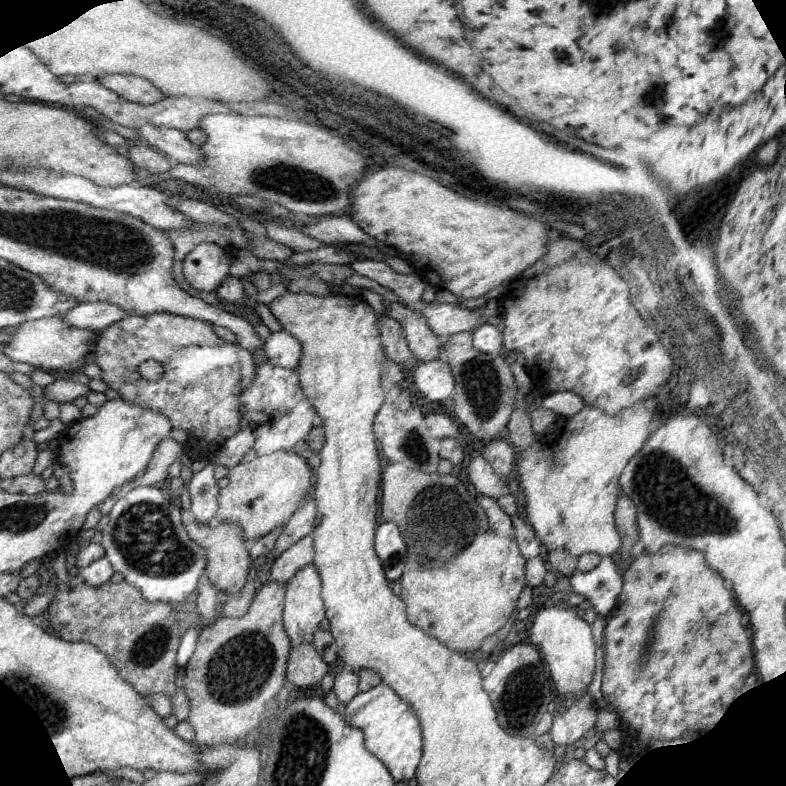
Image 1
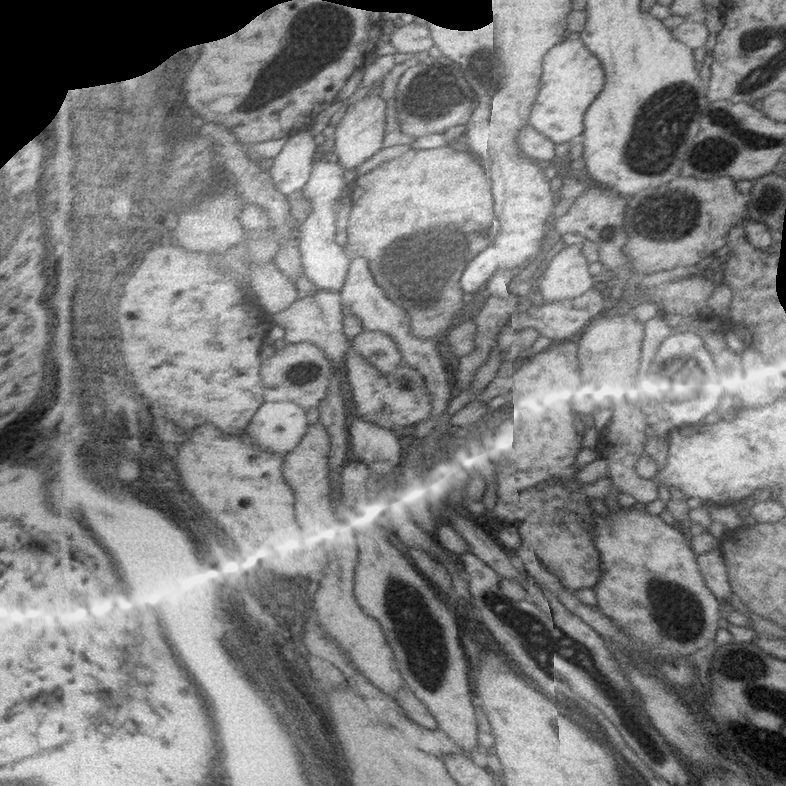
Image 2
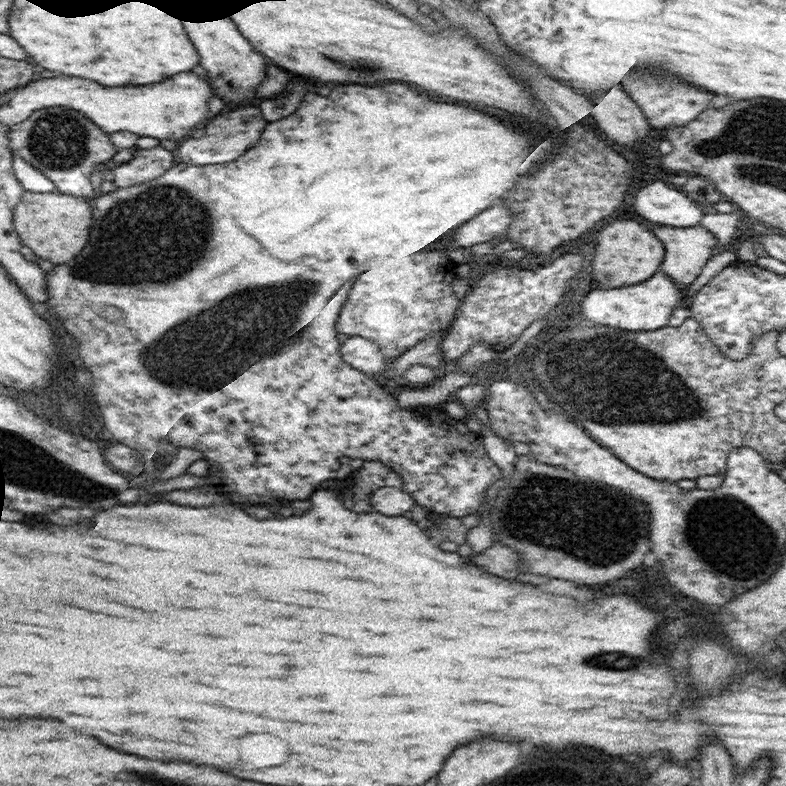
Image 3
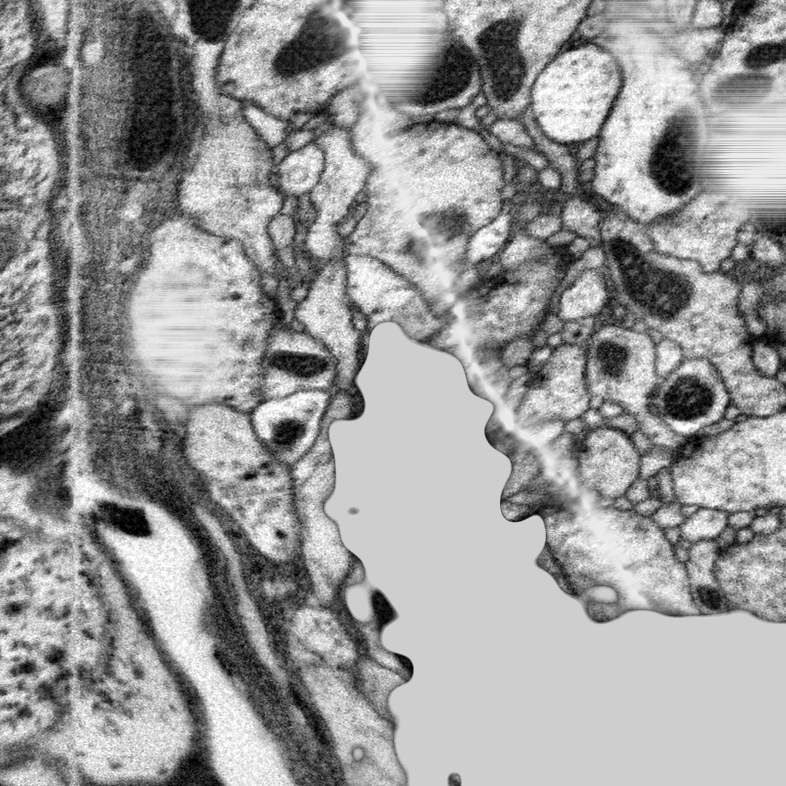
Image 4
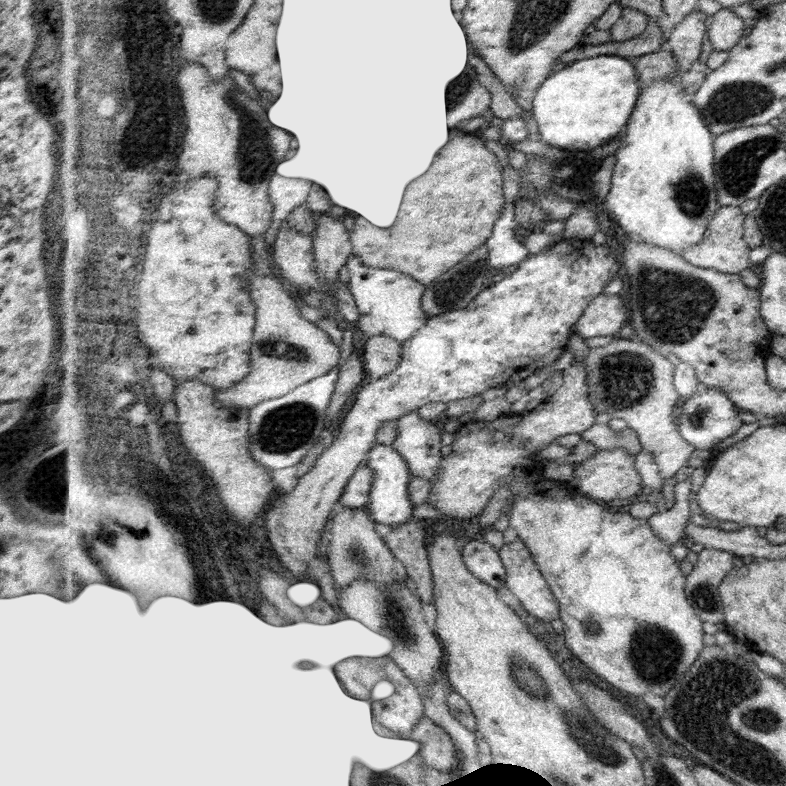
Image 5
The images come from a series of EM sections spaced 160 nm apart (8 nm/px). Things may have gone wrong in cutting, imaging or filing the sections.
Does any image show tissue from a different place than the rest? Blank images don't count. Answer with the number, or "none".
3

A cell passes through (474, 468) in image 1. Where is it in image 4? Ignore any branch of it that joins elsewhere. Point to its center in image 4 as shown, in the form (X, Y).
(346, 176)

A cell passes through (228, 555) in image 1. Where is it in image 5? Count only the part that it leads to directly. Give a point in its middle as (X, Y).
(633, 382)

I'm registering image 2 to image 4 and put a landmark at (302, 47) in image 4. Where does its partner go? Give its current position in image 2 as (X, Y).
(292, 56)

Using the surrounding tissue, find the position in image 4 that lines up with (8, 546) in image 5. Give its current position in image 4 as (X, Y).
(13, 554)

